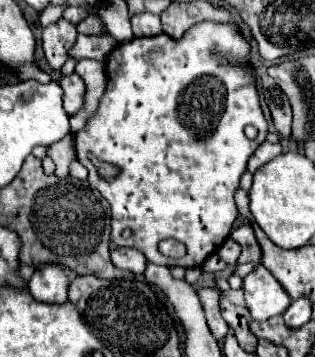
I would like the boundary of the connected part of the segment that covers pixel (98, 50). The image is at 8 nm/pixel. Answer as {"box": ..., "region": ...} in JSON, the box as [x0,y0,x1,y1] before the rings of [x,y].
{"box":[69,34,117,60],"region":[[[79,34],[77,42],[73,44],[73,48],[69,50],[69,58],[95,58],[95,60],[105,60],[107,54],[117,46],[117,40],[113,40],[113,36],[105,34],[105,36],[85,36]]]}

